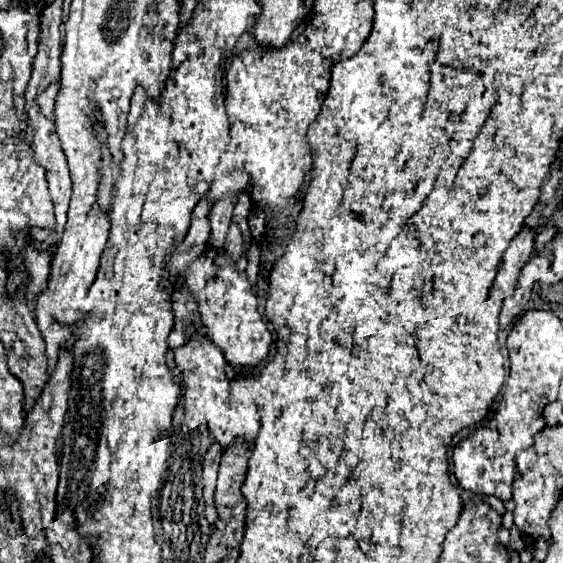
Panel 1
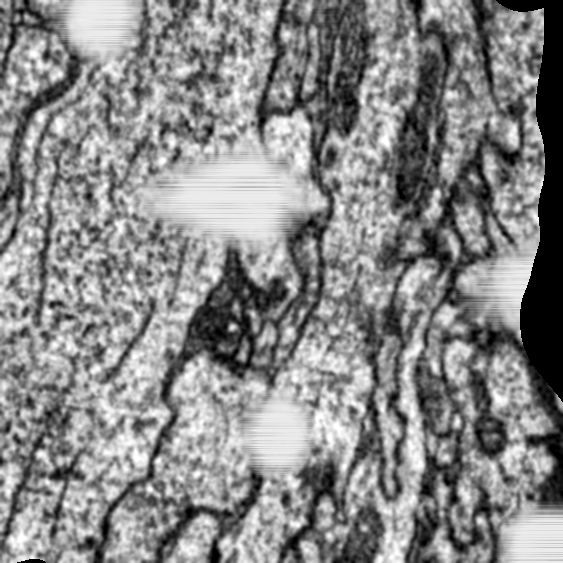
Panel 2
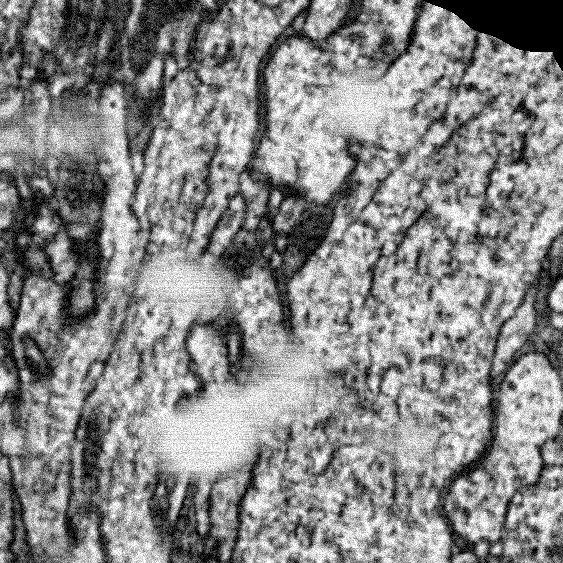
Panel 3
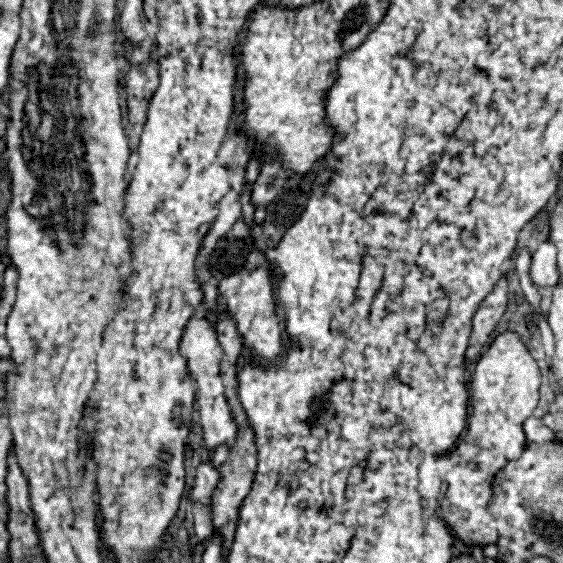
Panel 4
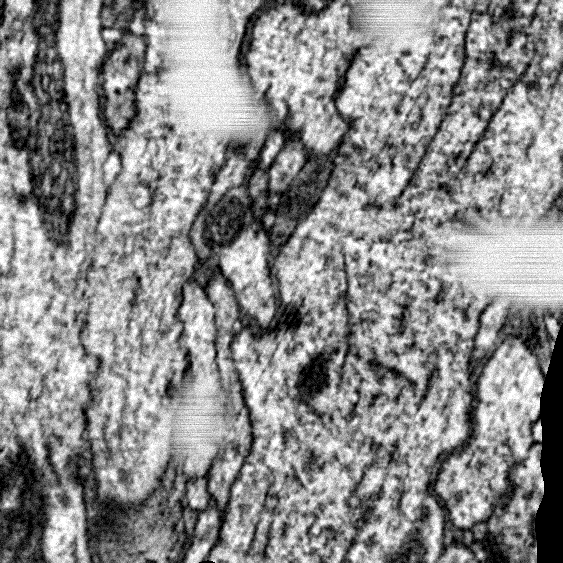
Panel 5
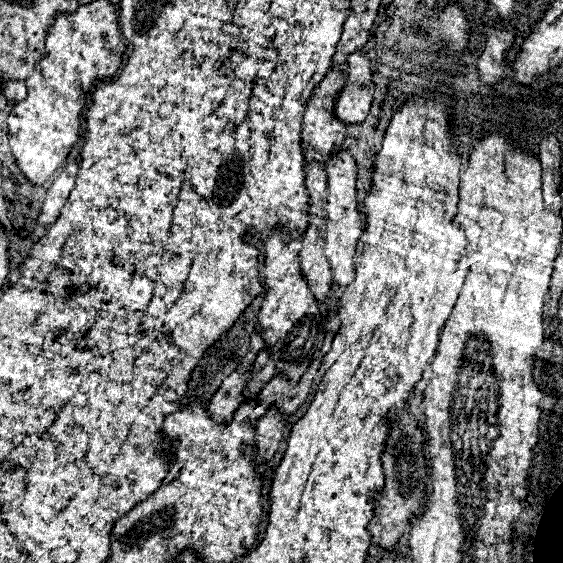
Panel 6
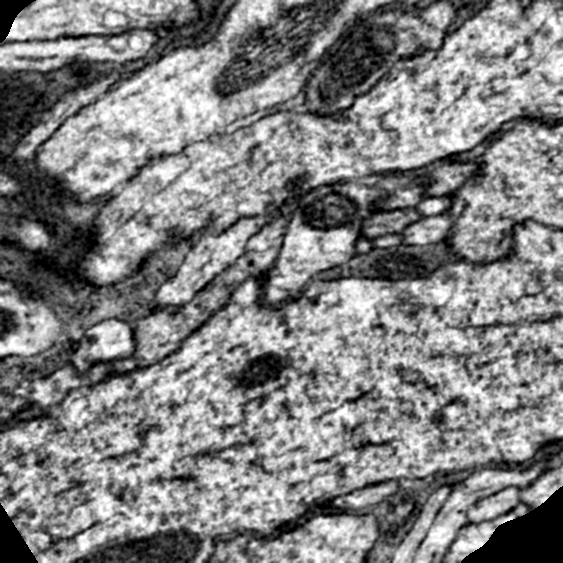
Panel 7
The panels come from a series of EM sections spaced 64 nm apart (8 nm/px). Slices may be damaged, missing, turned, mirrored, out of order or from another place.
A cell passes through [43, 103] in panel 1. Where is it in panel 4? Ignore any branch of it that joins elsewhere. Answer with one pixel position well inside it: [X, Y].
[45, 131]

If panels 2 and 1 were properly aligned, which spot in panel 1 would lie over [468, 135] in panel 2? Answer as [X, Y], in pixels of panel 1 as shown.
[34, 426]

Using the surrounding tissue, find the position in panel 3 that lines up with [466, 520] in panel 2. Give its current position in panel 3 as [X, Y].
[41, 65]

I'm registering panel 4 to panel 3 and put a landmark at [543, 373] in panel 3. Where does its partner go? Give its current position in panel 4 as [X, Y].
[522, 348]

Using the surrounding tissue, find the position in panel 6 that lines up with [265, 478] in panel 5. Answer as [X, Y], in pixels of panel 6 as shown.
[293, 76]

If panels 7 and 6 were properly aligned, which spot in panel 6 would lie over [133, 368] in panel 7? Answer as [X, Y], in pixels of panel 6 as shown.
[314, 99]

